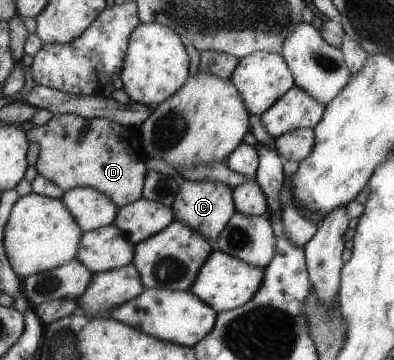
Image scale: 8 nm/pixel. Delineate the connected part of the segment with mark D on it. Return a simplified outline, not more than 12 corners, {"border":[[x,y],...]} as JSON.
{"border":[[53,115],[27,131],[65,192],[117,208],[143,193],[143,154],[109,118]]}

